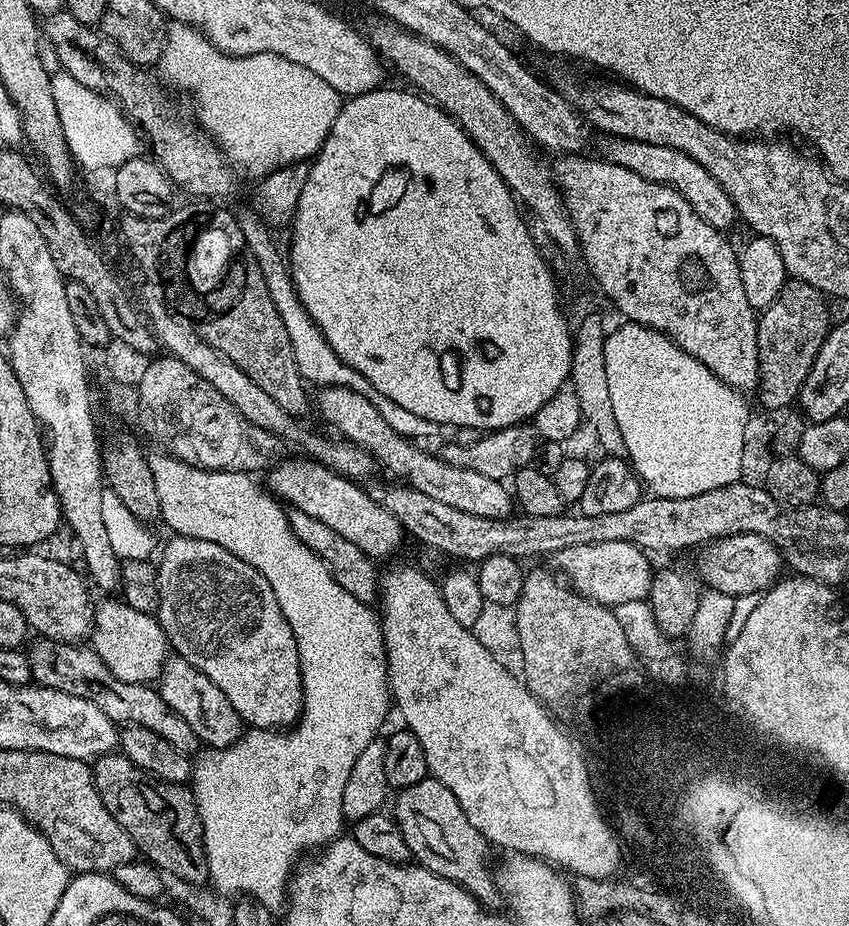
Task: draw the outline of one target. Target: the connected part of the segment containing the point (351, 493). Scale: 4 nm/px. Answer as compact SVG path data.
M311 458L299 459L281 459L267 473L267 487L273 496L285 505L302 510L302 514L310 514L310 518L318 518L318 522L338 530L346 542L354 542L354 546L358 546L358 550L370 558L392 556L399 550L400 543L406 540L406 533L398 518L390 514L390 510L374 502L374 498L370 498L357 481L349 480L339 472L332 472Z

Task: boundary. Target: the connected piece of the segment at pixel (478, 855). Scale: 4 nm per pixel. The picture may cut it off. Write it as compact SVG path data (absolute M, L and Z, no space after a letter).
M434 778L401 788L395 796L394 819L402 830L402 838L406 838L406 846L415 863L462 886L481 902L497 899L494 868L488 865L488 839L470 826L470 818L466 818L462 806L458 806L458 798Z

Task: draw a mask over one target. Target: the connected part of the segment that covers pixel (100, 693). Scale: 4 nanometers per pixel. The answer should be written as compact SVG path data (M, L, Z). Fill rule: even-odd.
M43 638L35 641L33 648L27 649L28 661L32 667L33 681L41 688L62 690L66 694L74 694L78 698L86 698L98 706L117 725L144 726L146 730L154 730L158 738L166 738L174 750L182 755L191 757L201 751L200 739L190 730L186 718L174 714L170 706L160 697L159 691L152 684L135 684L122 682L107 668L106 664L87 643L64 644L60 640L46 640Z

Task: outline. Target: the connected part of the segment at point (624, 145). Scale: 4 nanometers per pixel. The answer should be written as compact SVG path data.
M612 134L604 144L602 156L612 164L626 166L626 170L634 170L634 174L642 174L642 178L650 182L658 182L678 190L678 194L682 194L682 198L686 198L686 202L690 202L690 206L694 206L694 210L703 220L710 222L710 226L728 230L728 227L738 220L736 203L732 201L730 194L726 194L718 178L714 178L714 174L710 174L706 166L690 158L690 154L682 154L682 150L674 150L670 146L658 146L654 142L624 140L620 135Z

